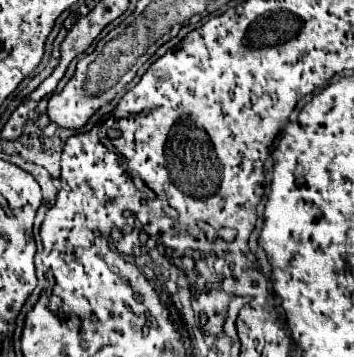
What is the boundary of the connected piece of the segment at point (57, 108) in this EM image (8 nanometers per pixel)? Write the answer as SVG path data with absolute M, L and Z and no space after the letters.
M94 54L82 58L76 66L76 74L72 76L72 80L64 86L62 92L54 94L48 102L46 114L48 114L50 122L54 122L60 128L68 128L68 130L82 128L94 116L96 110L110 104L116 98L118 90L122 90L136 75L136 73L131 74L130 69L124 74L124 78L120 80L120 84L116 88L108 90L108 94L102 94L98 98L90 98L90 96L84 94L82 86L84 86L84 80L86 80L86 68L88 68L92 58L94 58Z

